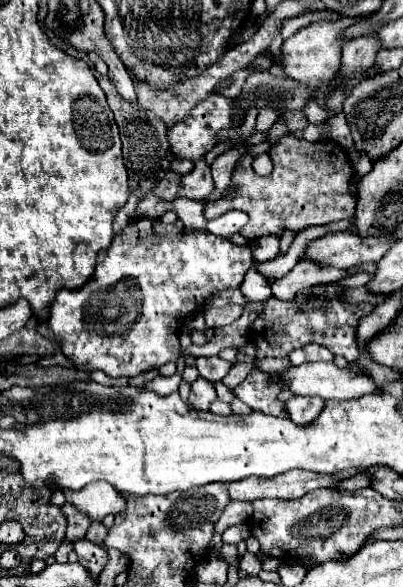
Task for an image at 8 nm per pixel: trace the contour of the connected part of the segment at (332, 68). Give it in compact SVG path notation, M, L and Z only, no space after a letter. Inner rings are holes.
M337 17L337 19L315 21L301 27L295 35L291 35L283 43L285 73L293 79L301 79L301 83L307 83L309 87L317 87L319 81L329 83L329 79L333 79L333 75L341 67L341 51L343 51L343 45L347 43L345 31L357 23L359 23L359 17Z

